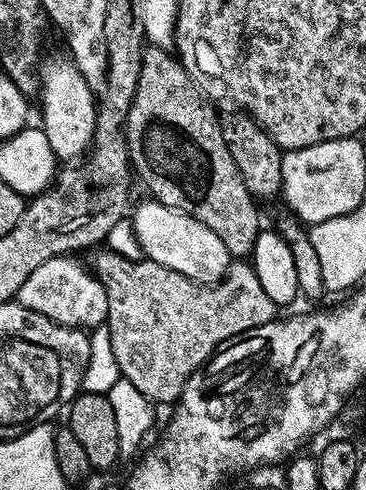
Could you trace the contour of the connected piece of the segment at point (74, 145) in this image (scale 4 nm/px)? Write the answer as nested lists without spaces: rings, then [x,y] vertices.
[[[64,60],[49,69],[49,78],[45,81],[45,102],[41,105],[40,124],[44,128],[53,154],[62,162],[73,163],[84,158],[90,148],[93,128],[97,124],[97,108],[95,93],[89,90],[90,82],[85,74],[79,72],[72,60]]]

